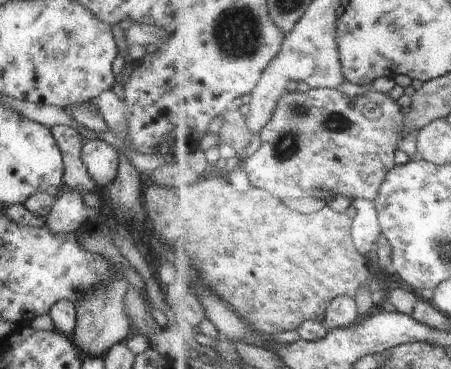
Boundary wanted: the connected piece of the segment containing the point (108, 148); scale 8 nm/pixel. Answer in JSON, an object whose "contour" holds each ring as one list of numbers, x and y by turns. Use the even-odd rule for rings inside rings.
{"contour":[[99,139,87,140,81,145,80,157,97,189,103,188,115,178,118,159,111,145]]}

